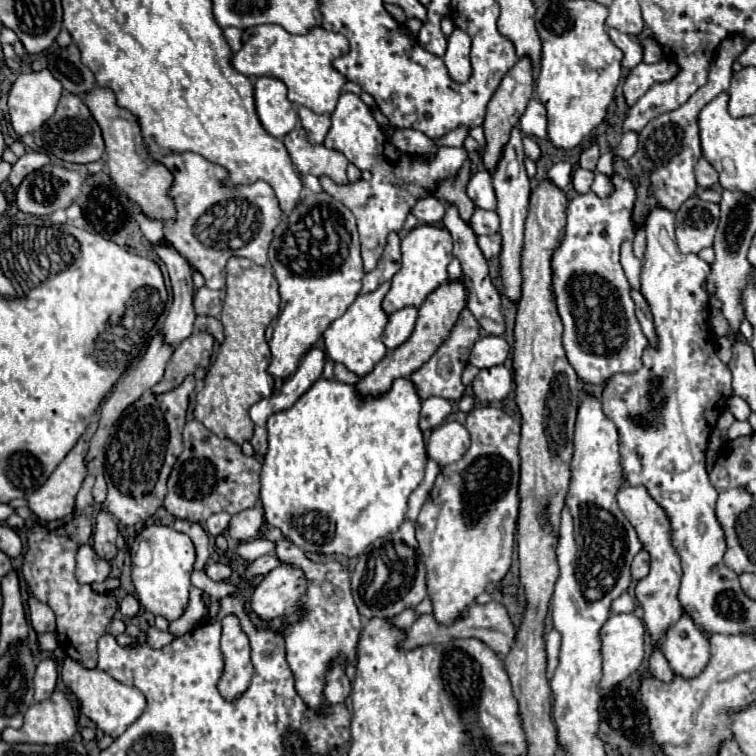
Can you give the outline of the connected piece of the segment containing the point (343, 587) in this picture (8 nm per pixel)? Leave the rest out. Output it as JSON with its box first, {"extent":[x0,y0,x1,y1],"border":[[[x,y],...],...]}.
{"extent":[263,528,363,708],"border":[[[277,528],[263,530],[263,536],[277,542],[275,556],[281,562],[299,566],[307,576],[307,594],[301,600],[301,606],[305,606],[309,612],[299,624],[293,624],[285,630],[285,644],[287,644],[287,662],[295,674],[297,692],[301,694],[301,698],[307,702],[309,708],[319,708],[323,704],[327,662],[335,656],[343,656],[347,662],[355,662],[355,646],[363,630],[363,622],[351,594],[351,582],[349,582],[351,574],[337,560],[317,562],[317,564],[307,560],[303,556],[303,550],[293,546],[291,540],[287,540]]]}

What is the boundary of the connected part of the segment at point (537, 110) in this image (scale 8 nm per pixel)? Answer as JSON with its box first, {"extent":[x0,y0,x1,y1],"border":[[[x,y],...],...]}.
{"extent":[519,98,547,138],"border":[[[535,98],[529,100],[527,110],[521,116],[519,126],[527,136],[533,134],[537,138],[545,138],[547,136],[547,110],[545,110],[545,106]]]}

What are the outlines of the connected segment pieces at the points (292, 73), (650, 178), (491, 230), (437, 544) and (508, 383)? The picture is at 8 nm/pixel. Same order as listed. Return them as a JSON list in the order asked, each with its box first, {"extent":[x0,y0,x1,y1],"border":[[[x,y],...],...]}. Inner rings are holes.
[{"extent":[231,24,349,114],"border":[[[277,24],[255,26],[253,34],[243,42],[241,50],[231,56],[231,64],[237,72],[245,76],[273,76],[279,78],[289,94],[287,98],[293,104],[307,106],[319,114],[331,114],[335,110],[341,86],[347,82],[343,74],[333,68],[337,56],[347,54],[349,42],[335,32],[313,26],[307,34],[289,34]]]},{"extent":[613,34,747,230],"border":[[[733,34],[729,38],[725,38],[719,48],[717,54],[711,62],[711,72],[709,72],[709,82],[705,86],[701,86],[683,106],[679,106],[673,112],[661,114],[659,118],[651,120],[641,132],[639,132],[639,144],[637,144],[637,152],[631,158],[619,158],[613,156],[613,168],[615,174],[619,174],[621,178],[627,178],[629,182],[637,182],[635,186],[635,210],[633,210],[633,224],[635,230],[645,226],[647,214],[659,206],[663,206],[665,210],[675,212],[689,196],[695,194],[697,190],[697,182],[695,182],[695,174],[693,174],[693,166],[695,162],[701,158],[701,140],[699,140],[699,110],[711,102],[713,98],[717,98],[721,92],[729,90],[729,82],[733,76],[733,62],[739,58],[739,54],[747,48],[747,40],[739,34]]]},{"extent":[469,208,499,236],"border":[[[475,208],[475,214],[471,216],[469,226],[473,228],[473,232],[477,236],[495,234],[499,230],[499,216],[497,216],[497,212],[487,212],[487,210]]]},{"extent":[415,406,519,624],"border":[[[483,406],[467,414],[465,428],[471,434],[467,454],[441,468],[415,524],[427,560],[433,616],[443,624],[459,618],[489,584],[503,580],[511,566],[519,512],[519,422],[503,408]]]},{"extent":[473,365,513,404],"border":[[[505,365],[483,368],[473,380],[473,394],[481,404],[493,400],[505,400],[507,394],[513,391],[512,371]]]}]

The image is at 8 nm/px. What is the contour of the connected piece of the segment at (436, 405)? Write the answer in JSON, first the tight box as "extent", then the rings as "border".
{"extent":[419,396,451,432],"border":[[[431,396],[427,400],[423,400],[423,408],[421,408],[421,420],[419,426],[423,432],[437,428],[439,424],[445,422],[445,418],[451,414],[451,404],[445,398],[437,398]]]}

